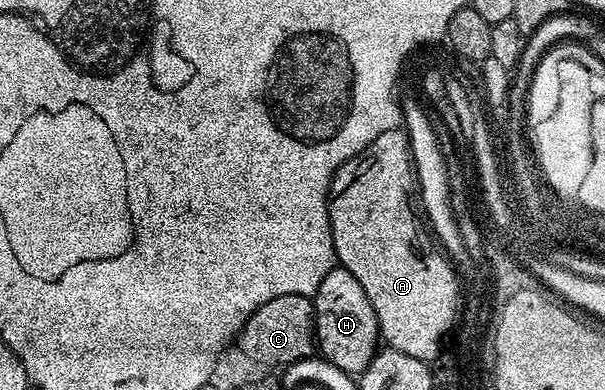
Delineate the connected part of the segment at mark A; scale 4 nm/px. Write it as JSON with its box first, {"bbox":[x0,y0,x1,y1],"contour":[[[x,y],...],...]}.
{"bbox":[330,128,459,363],"contour":[[[399,128],[376,136],[369,150],[357,154],[336,171],[330,179],[330,227],[337,265],[352,272],[352,276],[360,280],[360,288],[364,288],[368,300],[372,300],[381,341],[396,348],[396,352],[431,363],[444,349],[444,324],[456,306],[454,282],[457,283],[459,277],[450,259],[436,245],[420,213],[414,156],[410,153],[411,135],[404,131]]]}

